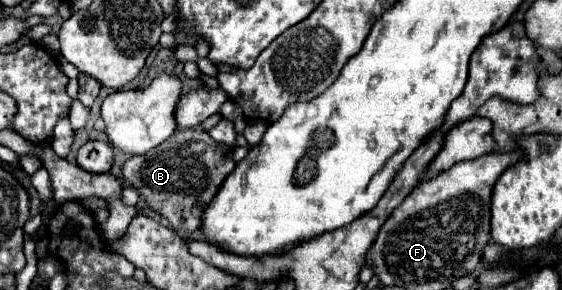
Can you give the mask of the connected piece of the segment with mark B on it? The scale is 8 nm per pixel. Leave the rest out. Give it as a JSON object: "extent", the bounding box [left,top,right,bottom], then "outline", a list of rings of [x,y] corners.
{"extent":[123,130,233,230],"outline":[[[175,130],[171,140],[159,144],[143,156],[133,156],[123,166],[125,182],[137,188],[145,204],[159,212],[175,230],[197,230],[207,204],[219,192],[223,180],[233,172],[233,148],[211,140],[211,136],[197,130]]]}

